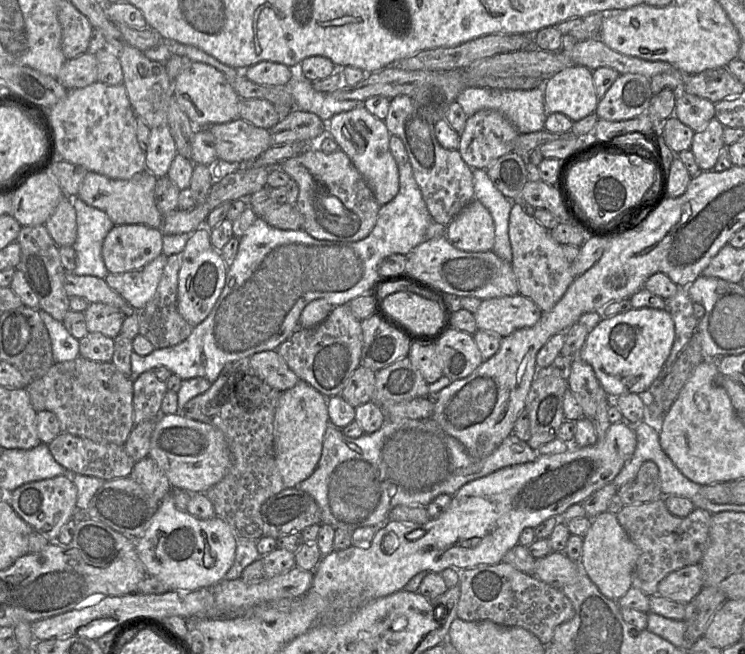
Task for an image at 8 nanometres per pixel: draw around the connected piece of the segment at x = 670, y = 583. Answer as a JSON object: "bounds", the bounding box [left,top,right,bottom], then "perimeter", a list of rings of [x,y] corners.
{"bounds":[657,564,703,604],"perimeter":[[[698,564],[685,566],[669,573],[658,584],[657,595],[687,604],[703,588],[703,573]]]}

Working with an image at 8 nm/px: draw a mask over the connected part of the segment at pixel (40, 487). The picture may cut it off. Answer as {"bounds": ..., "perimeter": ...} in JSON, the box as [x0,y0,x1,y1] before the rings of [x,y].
{"bounds":[7,475,77,542],"perimeter":[[[67,475],[29,482],[12,491],[7,499],[17,513],[34,531],[50,542],[57,542],[63,526],[77,509],[77,487]]]}

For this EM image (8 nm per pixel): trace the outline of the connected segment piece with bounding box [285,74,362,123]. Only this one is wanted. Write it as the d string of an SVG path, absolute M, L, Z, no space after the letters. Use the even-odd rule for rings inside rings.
M296 74L285 86L294 99L294 108L311 112L327 123L334 115L362 104L357 100L337 100L330 93L316 91L312 82Z

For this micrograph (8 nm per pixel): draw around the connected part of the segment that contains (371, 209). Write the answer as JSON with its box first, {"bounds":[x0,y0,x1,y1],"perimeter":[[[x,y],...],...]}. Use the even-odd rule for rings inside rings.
{"bounds":[279,147,380,242],"perimeter":[[[317,147],[288,158],[279,164],[298,185],[295,206],[301,217],[301,229],[318,240],[356,242],[373,230],[380,210],[373,192],[340,149],[326,154]]]}

